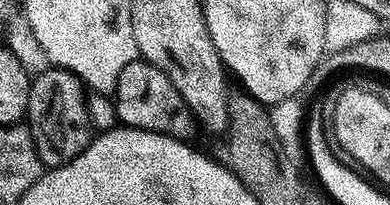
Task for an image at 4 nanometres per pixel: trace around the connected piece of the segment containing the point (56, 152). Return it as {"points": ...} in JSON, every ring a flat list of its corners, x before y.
{"points":[[48,67,45,70,45,73,37,72,32,78,26,124,32,131,36,150,44,166,55,167,77,157,92,140,94,130,88,122,84,82,65,69]]}

